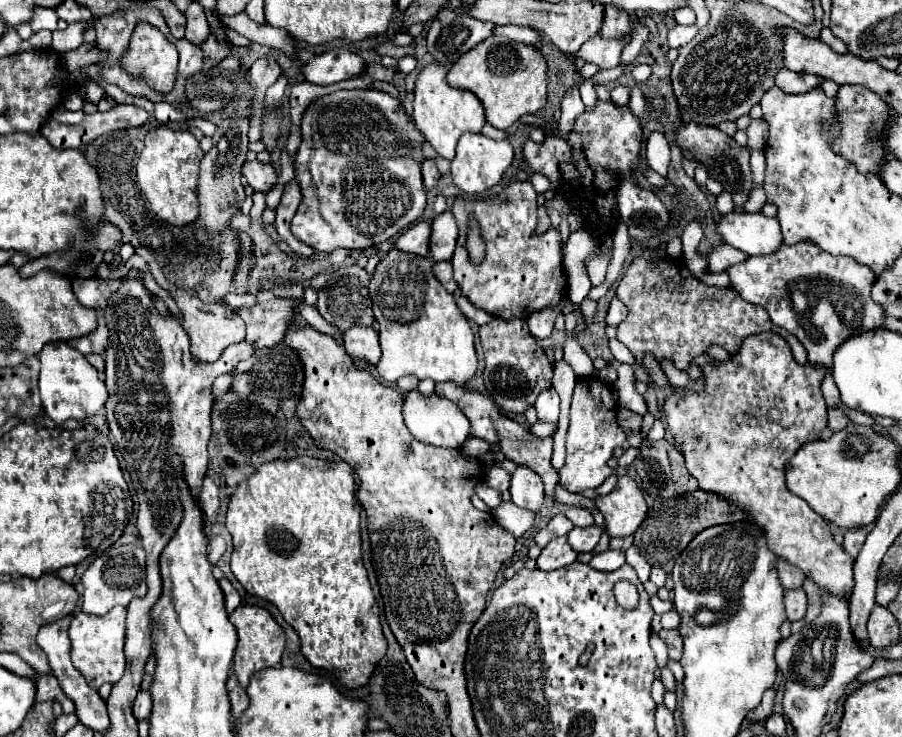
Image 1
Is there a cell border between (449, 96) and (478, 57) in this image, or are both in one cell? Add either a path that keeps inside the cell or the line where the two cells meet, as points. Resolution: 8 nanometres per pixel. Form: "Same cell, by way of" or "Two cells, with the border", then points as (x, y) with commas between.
Two cells, with the border (449, 68), (446, 75), (447, 82), (452, 87), (467, 89), (475, 93), (484, 106), (487, 122)

